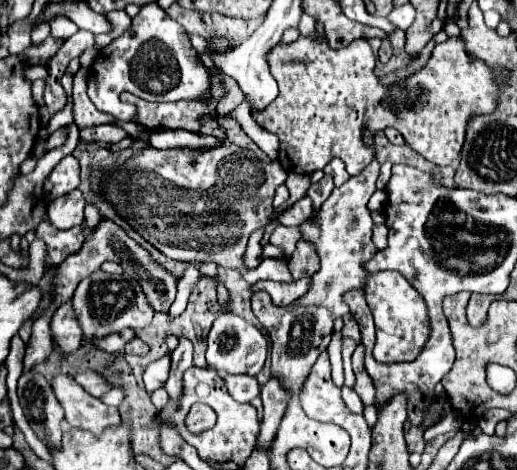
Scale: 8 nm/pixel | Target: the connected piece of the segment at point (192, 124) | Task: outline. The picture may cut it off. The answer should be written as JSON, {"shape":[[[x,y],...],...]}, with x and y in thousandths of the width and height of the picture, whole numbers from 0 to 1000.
{"shape":[[[236,198],[236,215],[267,223],[267,253],[263,262],[279,266],[282,274],[364,274],[379,283],[398,283],[398,287],[418,287],[426,291],[422,257],[395,262],[387,270],[387,249],[398,240],[418,240],[410,228],[402,232],[387,215],[337,215],[337,219],[290,219],[279,215],[255,198]]]}

